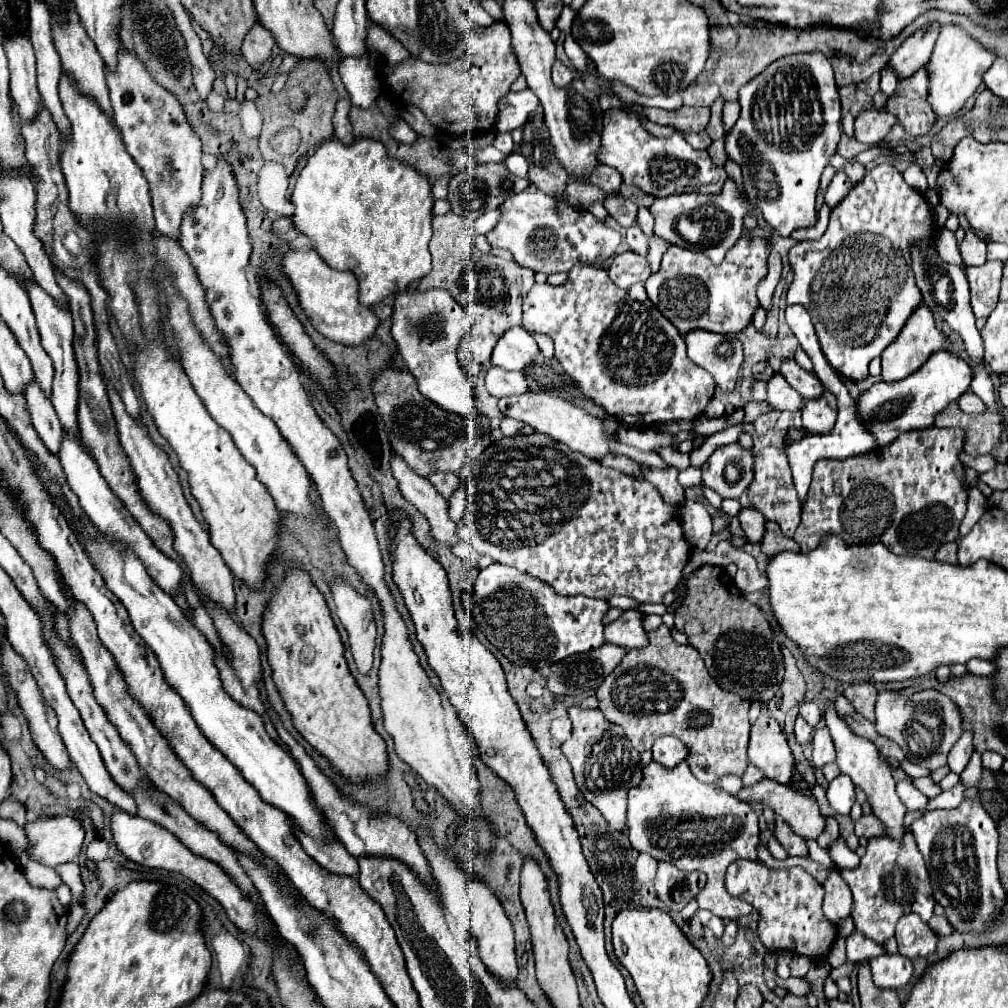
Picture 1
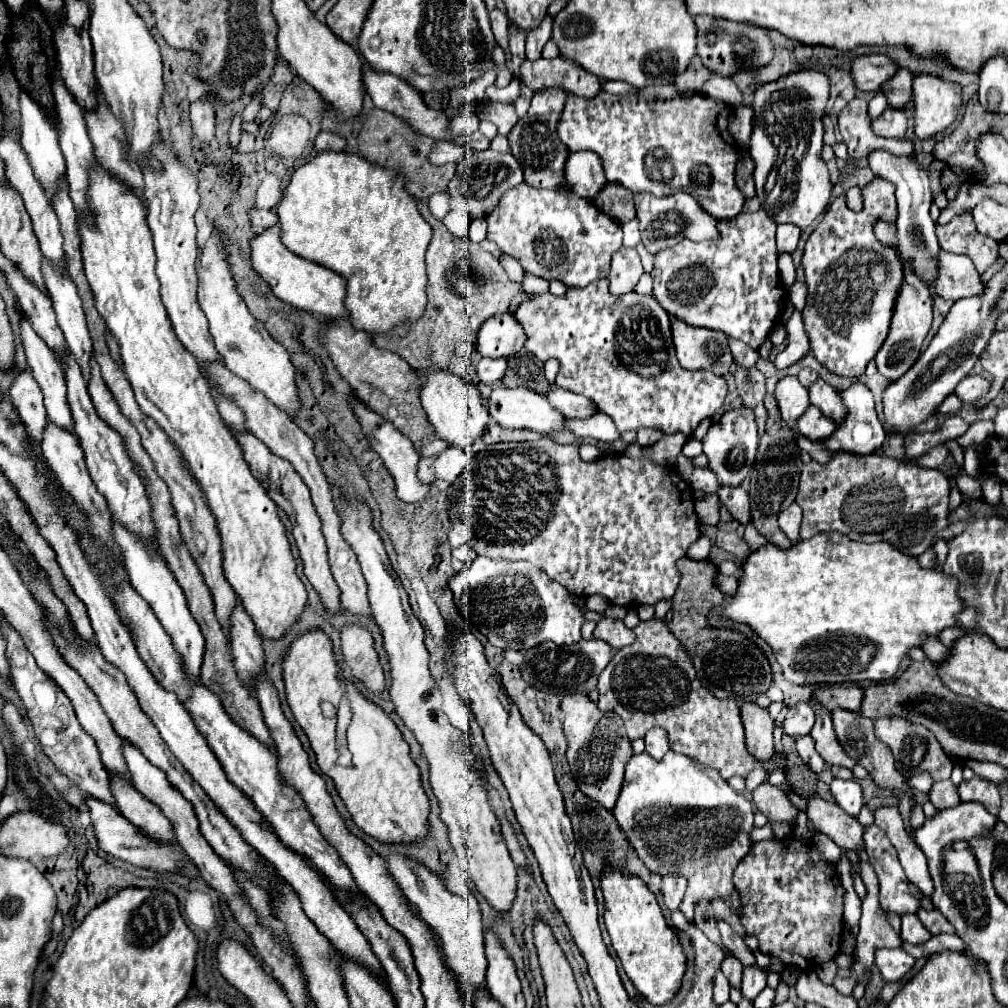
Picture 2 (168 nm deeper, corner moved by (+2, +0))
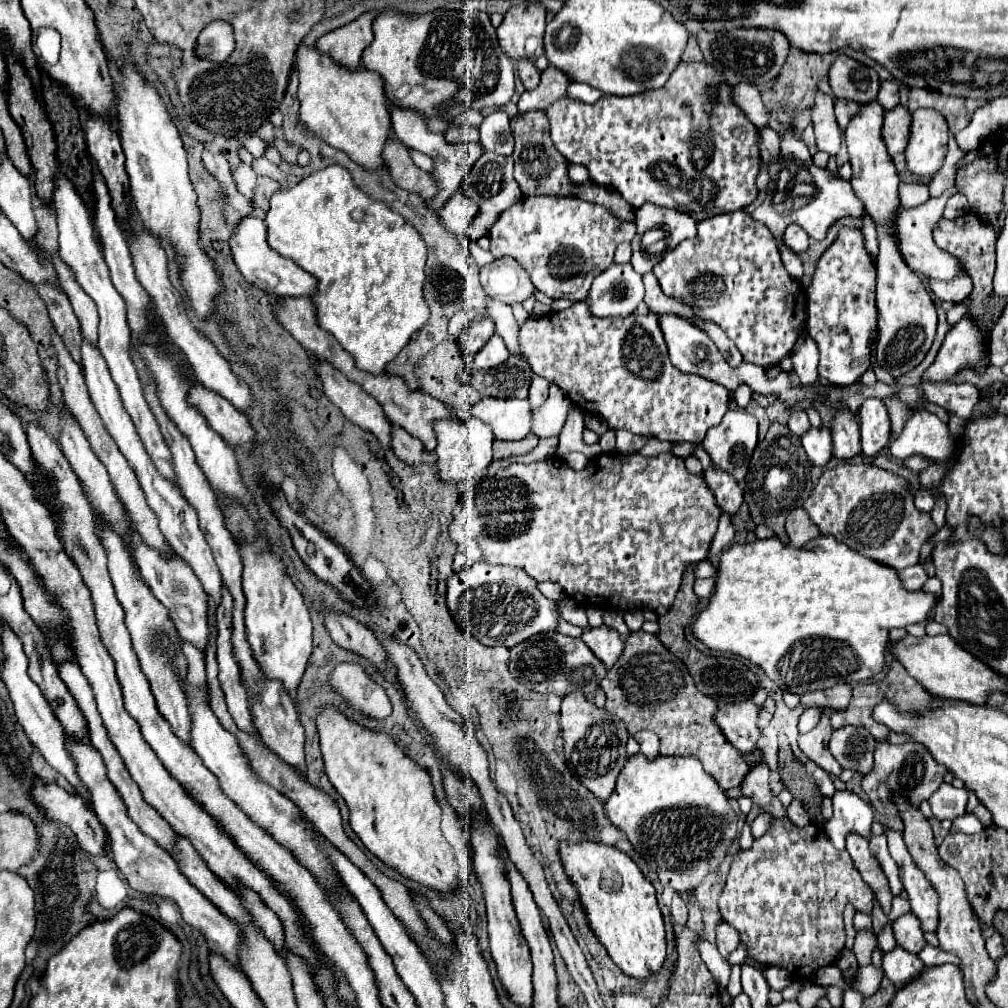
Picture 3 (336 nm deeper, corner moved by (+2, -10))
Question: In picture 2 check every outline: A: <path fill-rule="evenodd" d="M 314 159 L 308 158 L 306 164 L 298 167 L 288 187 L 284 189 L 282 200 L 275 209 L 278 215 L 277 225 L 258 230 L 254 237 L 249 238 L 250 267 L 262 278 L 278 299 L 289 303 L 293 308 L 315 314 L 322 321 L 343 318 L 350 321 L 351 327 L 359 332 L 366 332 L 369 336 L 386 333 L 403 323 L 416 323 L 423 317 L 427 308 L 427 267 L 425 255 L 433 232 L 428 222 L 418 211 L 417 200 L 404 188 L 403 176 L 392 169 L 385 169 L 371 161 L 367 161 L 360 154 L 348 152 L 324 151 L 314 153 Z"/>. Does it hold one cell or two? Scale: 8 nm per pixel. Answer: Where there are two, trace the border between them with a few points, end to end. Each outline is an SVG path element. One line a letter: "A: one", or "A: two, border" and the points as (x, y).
A: two, border (277, 225), (280, 240), (293, 252), (334, 270), (342, 277), (347, 318)

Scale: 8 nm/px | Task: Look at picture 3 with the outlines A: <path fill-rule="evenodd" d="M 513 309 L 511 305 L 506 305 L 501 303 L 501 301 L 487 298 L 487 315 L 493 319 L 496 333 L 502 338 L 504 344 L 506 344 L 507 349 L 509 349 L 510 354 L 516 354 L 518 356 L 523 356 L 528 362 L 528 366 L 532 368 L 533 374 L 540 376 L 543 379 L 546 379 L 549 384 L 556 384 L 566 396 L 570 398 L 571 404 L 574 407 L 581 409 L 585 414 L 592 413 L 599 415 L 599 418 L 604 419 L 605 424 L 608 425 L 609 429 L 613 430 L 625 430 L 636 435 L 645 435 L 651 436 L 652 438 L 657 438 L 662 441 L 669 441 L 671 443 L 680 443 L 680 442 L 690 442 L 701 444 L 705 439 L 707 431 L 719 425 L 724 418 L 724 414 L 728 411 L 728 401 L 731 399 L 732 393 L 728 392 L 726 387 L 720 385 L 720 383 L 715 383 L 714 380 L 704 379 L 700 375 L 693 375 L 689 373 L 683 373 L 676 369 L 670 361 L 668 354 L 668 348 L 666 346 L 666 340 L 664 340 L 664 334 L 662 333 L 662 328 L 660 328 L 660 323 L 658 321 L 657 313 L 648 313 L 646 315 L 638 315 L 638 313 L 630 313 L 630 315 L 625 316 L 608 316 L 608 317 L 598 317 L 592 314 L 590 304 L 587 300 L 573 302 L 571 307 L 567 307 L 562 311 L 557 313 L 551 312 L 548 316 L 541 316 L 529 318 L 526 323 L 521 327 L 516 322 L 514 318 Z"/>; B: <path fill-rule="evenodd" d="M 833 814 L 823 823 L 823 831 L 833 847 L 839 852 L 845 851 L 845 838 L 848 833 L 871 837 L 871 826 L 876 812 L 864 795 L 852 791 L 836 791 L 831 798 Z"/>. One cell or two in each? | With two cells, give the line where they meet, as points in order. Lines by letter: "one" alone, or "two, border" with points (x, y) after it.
A: two, border (519, 326), (517, 339), (521, 355)
B: one

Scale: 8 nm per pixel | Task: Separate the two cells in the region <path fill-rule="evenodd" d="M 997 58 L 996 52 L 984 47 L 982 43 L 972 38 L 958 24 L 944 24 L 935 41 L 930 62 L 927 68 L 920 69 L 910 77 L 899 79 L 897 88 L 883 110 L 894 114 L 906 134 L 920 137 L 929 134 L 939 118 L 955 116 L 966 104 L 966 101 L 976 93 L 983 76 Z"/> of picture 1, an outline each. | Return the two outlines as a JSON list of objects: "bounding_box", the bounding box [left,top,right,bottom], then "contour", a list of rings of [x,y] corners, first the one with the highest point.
[{"bounding_box":[927,25,996,118],"contour":[[[960,25],[941,26],[930,62],[927,62],[927,74],[930,77],[928,99],[936,116],[938,118],[955,116],[976,93],[980,83],[983,83],[984,73],[993,65],[996,58],[996,52],[984,47]]]},{"bounding_box":[883,68,939,138],"contour":[[[927,68],[899,79],[894,94],[883,107],[887,113],[894,114],[897,123],[912,138],[929,134],[939,119],[929,103],[929,82]]]}]

